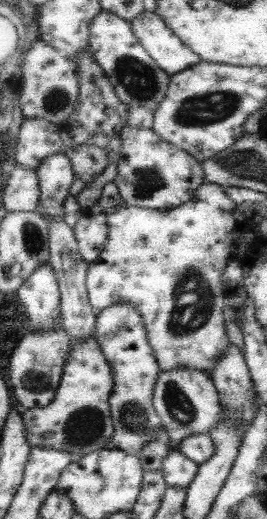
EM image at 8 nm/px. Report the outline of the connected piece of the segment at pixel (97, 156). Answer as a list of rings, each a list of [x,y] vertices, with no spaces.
[[[76,146],[63,151],[84,183],[92,181],[108,165],[107,152],[96,147]]]

